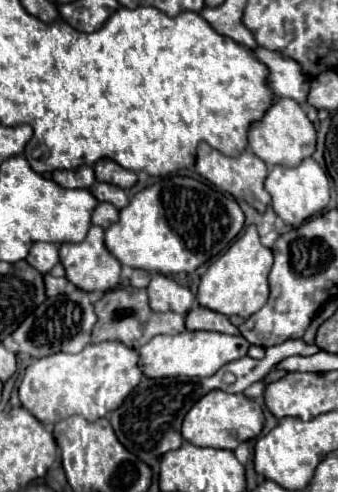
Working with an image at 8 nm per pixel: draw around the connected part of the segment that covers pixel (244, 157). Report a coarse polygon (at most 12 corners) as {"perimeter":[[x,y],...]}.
{"perimeter":[[200,142],[196,172],[264,212],[266,164],[248,150],[224,156]]}

